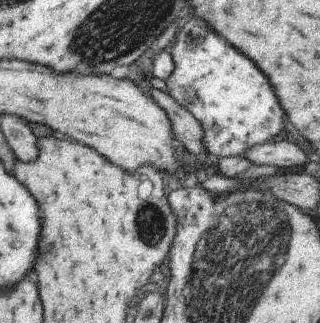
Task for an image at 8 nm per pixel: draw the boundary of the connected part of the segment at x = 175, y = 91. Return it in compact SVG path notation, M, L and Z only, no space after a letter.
M189 19L179 29L169 53L173 67L164 79L164 91L199 123L203 149L214 159L239 156L249 146L266 142L281 131L283 111L263 73L209 31L201 19Z

